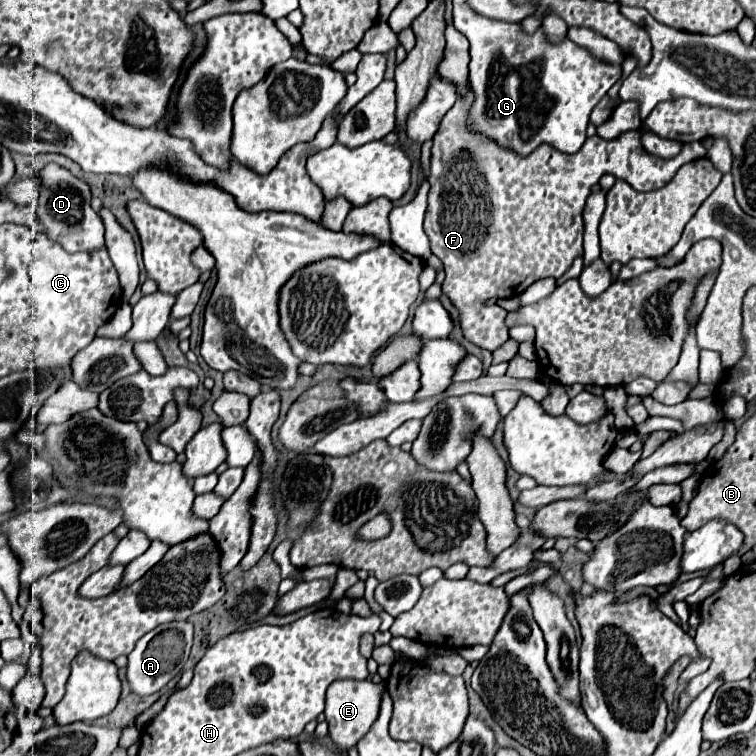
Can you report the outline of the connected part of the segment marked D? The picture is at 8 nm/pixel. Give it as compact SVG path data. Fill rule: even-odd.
M48 163L40 171L38 179L40 179L40 195L32 203L32 207L38 213L38 221L42 225L44 235L50 241L58 243L62 249L66 249L68 253L96 249L98 245L104 245L102 219L90 207L90 199L92 199L90 185L84 183L82 179L74 177L68 169L56 165L56 163Z

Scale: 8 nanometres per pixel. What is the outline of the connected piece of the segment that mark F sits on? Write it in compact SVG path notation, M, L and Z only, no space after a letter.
M470 83L462 95L456 87L456 103L444 115L440 129L432 139L432 157L430 157L430 193L428 193L428 211L424 219L424 231L430 239L432 253L442 259L446 279L442 283L444 295L460 309L460 327L464 337L474 345L494 351L508 339L508 327L504 325L506 311L500 305L484 305L492 297L514 297L520 295L528 285L540 277L556 275L562 277L574 263L576 257L584 255L582 237L584 237L584 219L582 211L586 199L592 193L592 187L600 181L604 173L612 173L617 179L632 183L638 191L652 191L670 181L670 177L688 161L702 159L706 149L696 143L686 143L680 155L674 159L660 159L642 149L640 133L628 131L620 137L608 141L598 135L588 137L582 149L574 155L560 153L548 143L538 145L530 155L518 155L516 151L498 145L490 137L472 133L468 129L468 117L474 103L474 91Z

